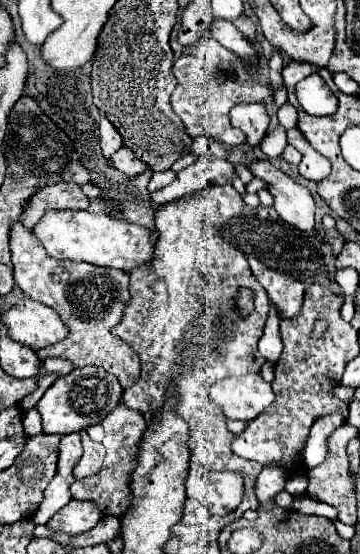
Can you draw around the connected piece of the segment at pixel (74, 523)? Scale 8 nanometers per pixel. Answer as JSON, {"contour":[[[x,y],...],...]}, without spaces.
{"contour":[[[72,499],[66,507],[62,507],[48,523],[48,527],[56,533],[68,533],[78,535],[88,529],[92,529],[102,519],[100,507],[96,507],[92,501],[84,503],[80,499]]]}

